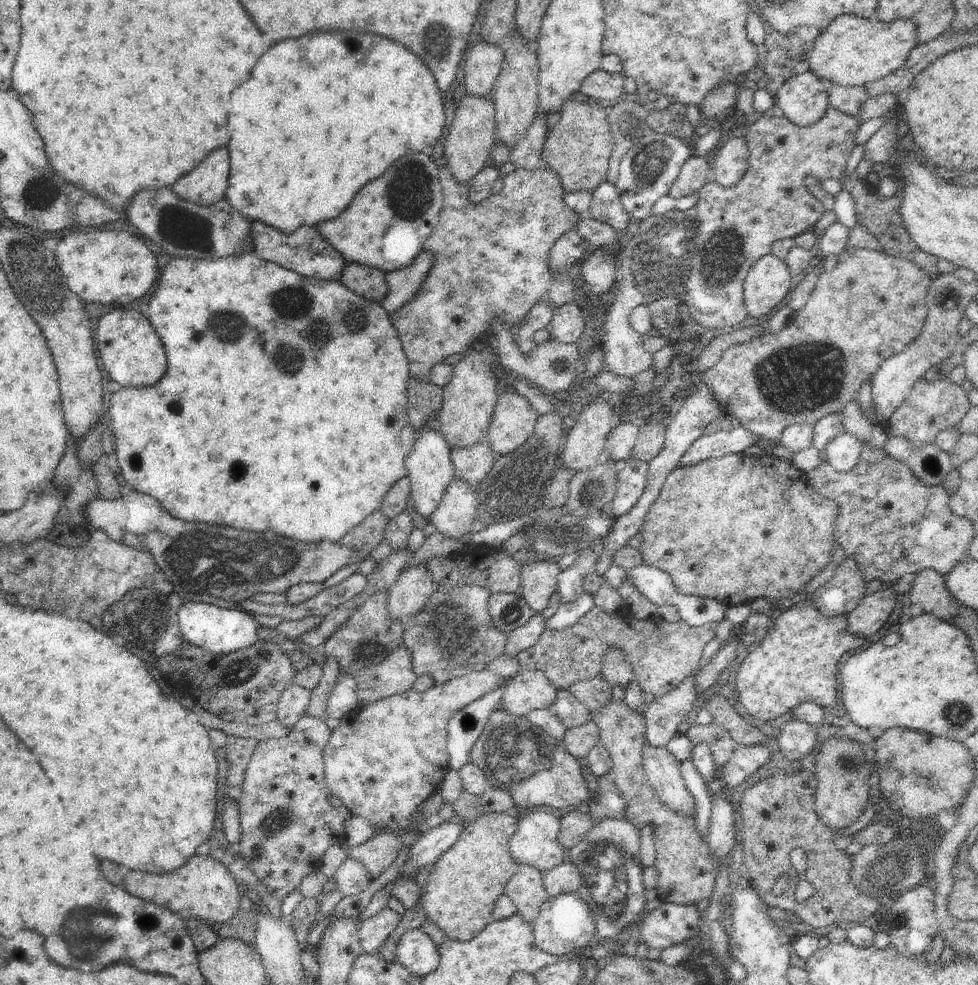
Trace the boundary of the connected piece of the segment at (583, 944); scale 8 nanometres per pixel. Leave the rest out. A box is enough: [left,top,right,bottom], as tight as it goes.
[533,892,595,956]

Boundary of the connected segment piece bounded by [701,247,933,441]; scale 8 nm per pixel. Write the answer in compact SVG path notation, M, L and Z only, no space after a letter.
M845 247L835 258L835 263L830 268L825 269L818 277L809 301L802 309L798 310L794 322L778 332L773 332L770 335L764 334L761 337L756 337L727 348L720 360L712 368L703 372L701 382L712 389L714 398L722 408L722 411L736 416L742 427L751 430L758 437L764 437L771 441L780 441L787 426L804 422L814 426L821 418L843 411L848 402L858 398L865 380L870 379L872 384L873 374L885 360L901 353L913 340L916 340L917 336L920 336L920 331L927 319L927 292L932 281L927 272L924 272L924 269L921 269L912 261L900 259L882 251Z

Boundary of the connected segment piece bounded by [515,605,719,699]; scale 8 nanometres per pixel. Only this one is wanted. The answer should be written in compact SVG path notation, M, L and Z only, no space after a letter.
M595 605L571 626L559 631L545 630L533 647L523 650L515 658L519 664L518 672L545 672L552 684L562 690L576 681L594 678L602 670L602 658L607 648L620 647L627 650L628 660L645 697L660 698L677 689L699 668L703 662L702 650L716 638L719 624L707 622L701 627L693 627L684 619L669 623L657 617L655 621L656 628L652 628L652 632L638 632L623 619L623 615L606 614Z

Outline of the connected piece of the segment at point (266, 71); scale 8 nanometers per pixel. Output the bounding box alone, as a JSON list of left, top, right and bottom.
[225,32,450,235]

